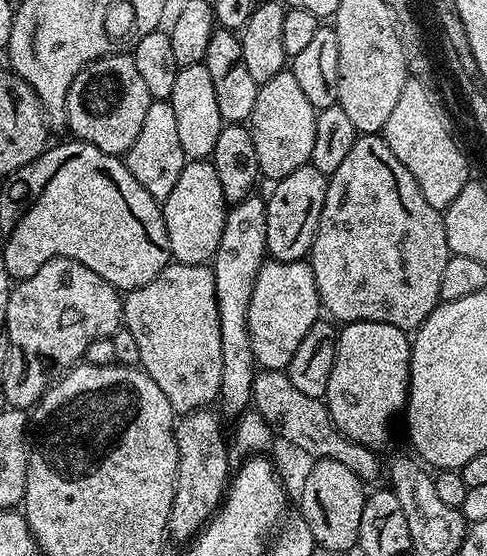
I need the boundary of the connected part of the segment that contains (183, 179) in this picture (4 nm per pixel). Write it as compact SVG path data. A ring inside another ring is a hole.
M188 160L173 191L161 202L165 227L169 231L169 247L171 256L180 265L205 265L214 258L217 247L221 243L221 231L225 231L225 219L229 203L221 191L221 182L217 179L217 171L210 160Z

